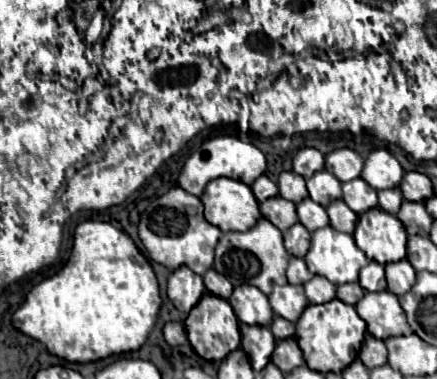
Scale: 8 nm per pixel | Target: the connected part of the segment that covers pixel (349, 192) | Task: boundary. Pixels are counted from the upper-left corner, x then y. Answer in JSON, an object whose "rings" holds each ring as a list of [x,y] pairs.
{"rings":[[[355,178],[343,184],[343,200],[355,214],[361,214],[377,206],[377,190],[371,188],[365,180]]]}

